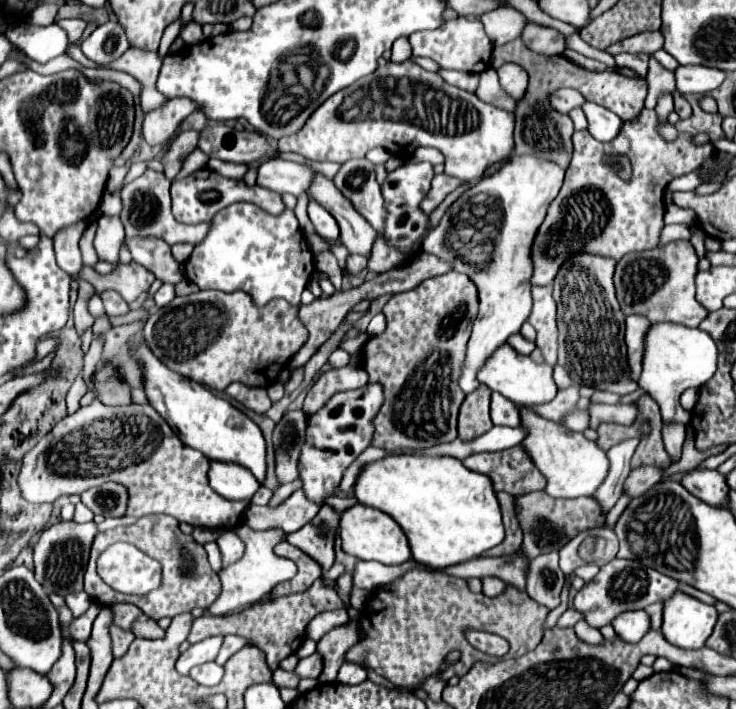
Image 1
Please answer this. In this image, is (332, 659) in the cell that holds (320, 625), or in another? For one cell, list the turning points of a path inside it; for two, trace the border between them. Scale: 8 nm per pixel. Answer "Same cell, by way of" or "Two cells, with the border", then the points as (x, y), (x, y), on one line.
Two cells, with the border (317, 642), (321, 640), (321, 638), (323, 638), (323, 636), (325, 636), (329, 631), (349, 623), (350, 620)

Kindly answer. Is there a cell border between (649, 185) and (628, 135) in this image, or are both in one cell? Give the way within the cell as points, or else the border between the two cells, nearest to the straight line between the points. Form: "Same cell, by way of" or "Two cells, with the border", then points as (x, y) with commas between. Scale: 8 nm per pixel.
Same cell, by way of (637, 145)

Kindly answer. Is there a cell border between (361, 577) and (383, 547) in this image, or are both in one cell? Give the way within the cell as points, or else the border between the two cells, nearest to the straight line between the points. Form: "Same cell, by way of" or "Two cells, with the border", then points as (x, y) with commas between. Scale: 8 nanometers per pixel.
Two cells, with the border (358, 560), (377, 561), (381, 562), (381, 564), (396, 566), (399, 564), (403, 564), (403, 562), (407, 562), (407, 560), (412, 559)

